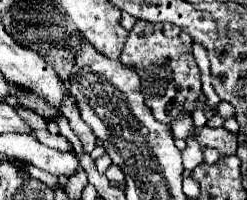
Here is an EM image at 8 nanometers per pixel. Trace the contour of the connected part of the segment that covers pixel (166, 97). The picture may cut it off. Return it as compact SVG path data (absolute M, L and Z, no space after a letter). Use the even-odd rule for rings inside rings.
M138 21L122 49L120 63L132 65L142 81L144 103L152 109L156 121L170 125L182 111L192 115L200 97L200 71L194 61L192 39L180 27L170 23Z

